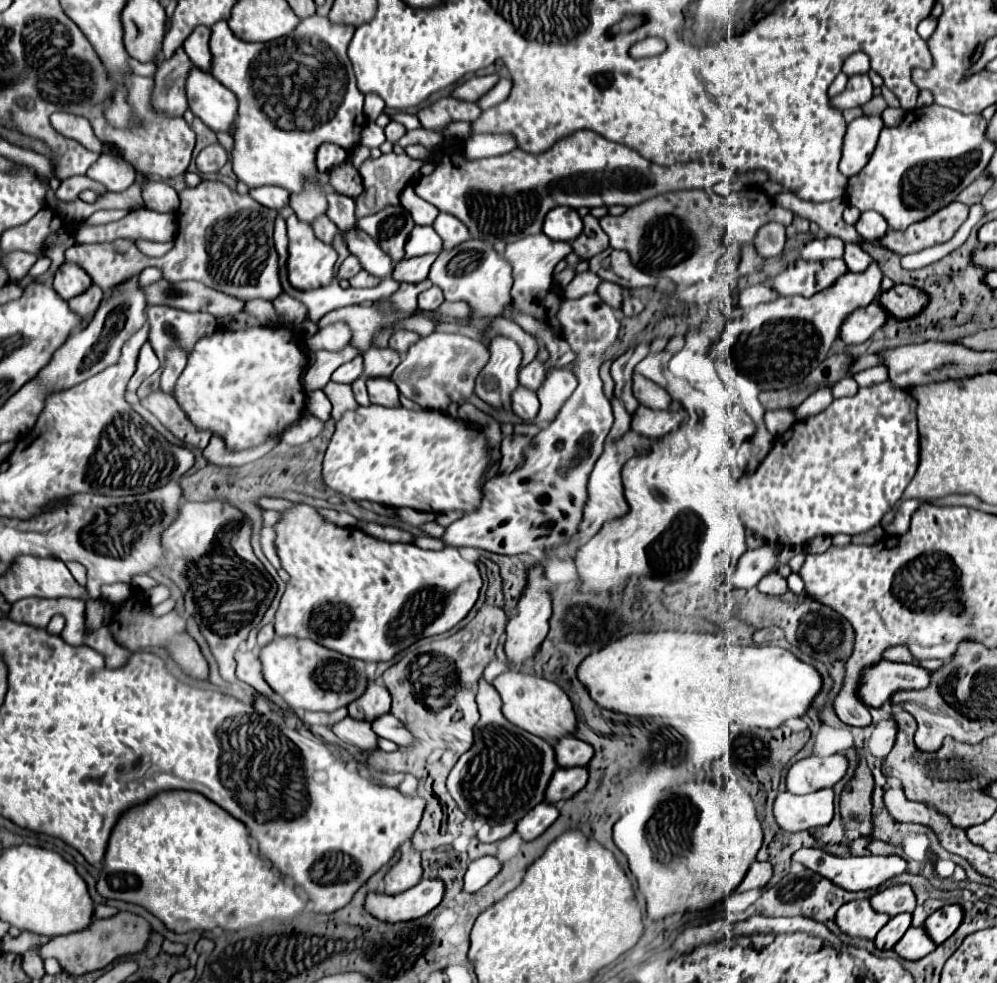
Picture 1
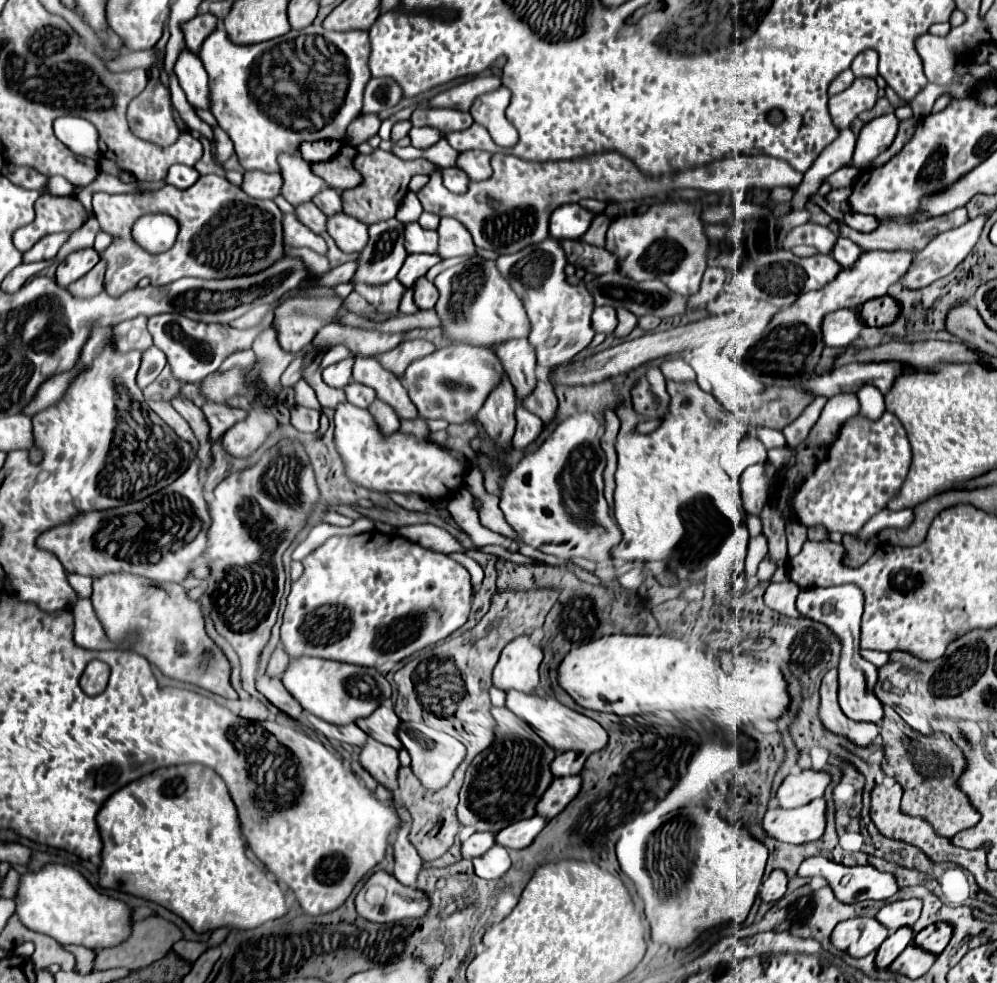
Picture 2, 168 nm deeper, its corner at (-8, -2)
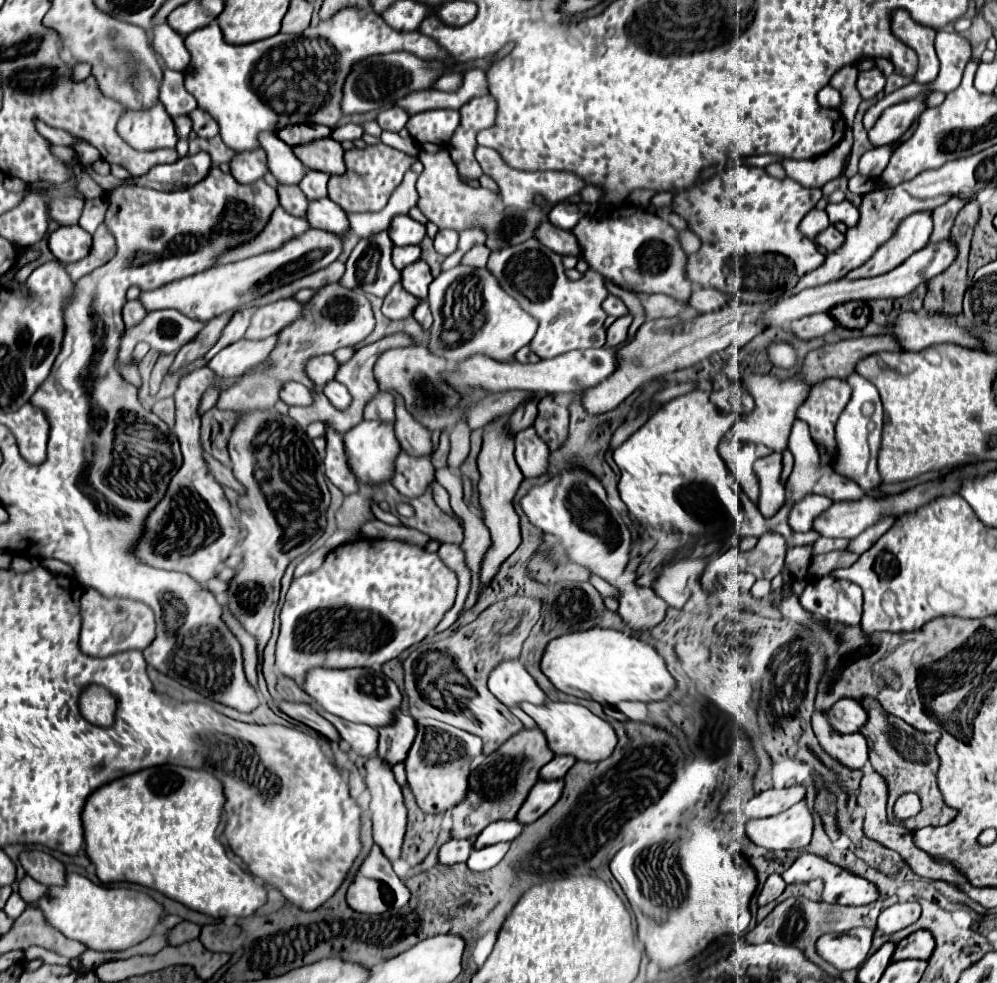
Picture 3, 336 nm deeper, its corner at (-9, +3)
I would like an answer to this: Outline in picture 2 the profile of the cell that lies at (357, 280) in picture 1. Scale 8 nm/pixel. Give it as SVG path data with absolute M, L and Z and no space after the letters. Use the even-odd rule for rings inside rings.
M398 279L388 281L386 285L356 285L356 293L360 293L368 303L374 305L374 309L382 313L396 313L400 305L400 297L404 293L404 287Z

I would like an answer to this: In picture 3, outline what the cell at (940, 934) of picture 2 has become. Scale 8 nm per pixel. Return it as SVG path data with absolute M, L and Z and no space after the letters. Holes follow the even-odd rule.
M917 930L895 946L891 960L893 962L899 962L899 960L929 960L933 948L935 948L933 936L929 932Z

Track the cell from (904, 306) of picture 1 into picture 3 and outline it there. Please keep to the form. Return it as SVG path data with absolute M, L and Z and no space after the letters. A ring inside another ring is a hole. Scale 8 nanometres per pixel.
M865 302L839 304L837 308L831 310L831 316L835 316L835 320L839 320L839 326L843 326L843 328L861 330L869 322L869 306Z

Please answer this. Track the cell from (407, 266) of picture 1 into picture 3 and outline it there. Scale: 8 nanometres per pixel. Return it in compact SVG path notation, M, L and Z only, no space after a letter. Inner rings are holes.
M395 246L393 248L393 264L397 270L403 270L407 264L419 260L421 248L419 246Z

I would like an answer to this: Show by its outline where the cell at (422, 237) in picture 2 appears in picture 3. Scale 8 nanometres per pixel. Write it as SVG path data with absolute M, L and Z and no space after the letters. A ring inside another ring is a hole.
M397 214L391 220L391 228L387 230L395 246L407 246L407 244L419 244L425 238L425 226L415 222L407 214Z

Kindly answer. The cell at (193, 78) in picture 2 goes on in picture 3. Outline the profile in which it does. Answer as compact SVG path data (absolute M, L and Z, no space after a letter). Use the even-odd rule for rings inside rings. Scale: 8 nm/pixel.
M167 24L153 26L153 48L171 70L183 72L191 62L191 56L183 44L183 36L179 36L179 32Z

